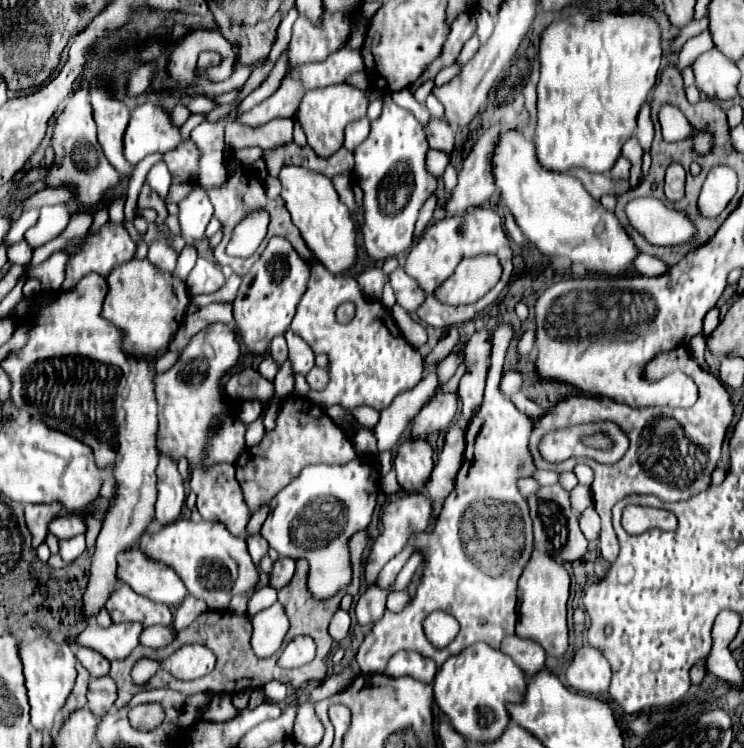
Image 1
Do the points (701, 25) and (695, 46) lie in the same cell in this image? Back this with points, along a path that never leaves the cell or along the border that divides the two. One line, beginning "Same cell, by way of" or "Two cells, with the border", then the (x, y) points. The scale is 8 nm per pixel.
Two cells, with the border (676, 54), (682, 50), (684, 44), (690, 38), (695, 37), (708, 29)

